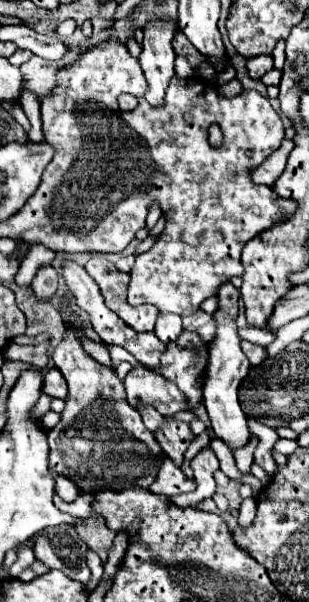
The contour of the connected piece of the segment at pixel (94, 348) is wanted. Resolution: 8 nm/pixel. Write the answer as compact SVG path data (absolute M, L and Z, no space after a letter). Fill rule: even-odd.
M79 334L79 340L81 340L83 350L89 352L89 356L91 356L95 362L98 362L101 366L114 368L111 356L109 356L109 350L103 348L103 342L101 342L101 344L99 344L99 342L93 342L93 340L85 338L83 334Z

